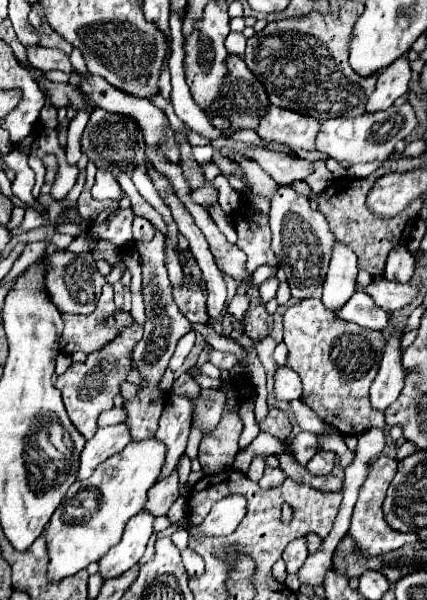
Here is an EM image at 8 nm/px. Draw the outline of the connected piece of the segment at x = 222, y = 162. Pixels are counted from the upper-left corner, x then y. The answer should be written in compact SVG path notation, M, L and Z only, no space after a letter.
M215 155L215 157L213 157L213 161L219 165L219 169L223 171L223 175L229 175L229 173L233 173L233 175L239 175L239 177L243 179L243 173L239 171L239 165L237 165L237 163L231 163L229 159L223 159L221 155Z

